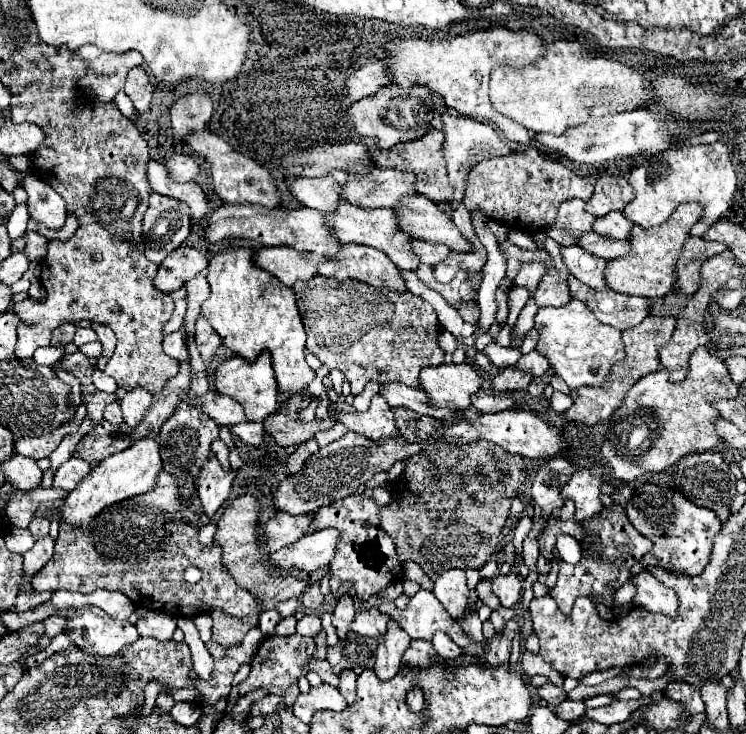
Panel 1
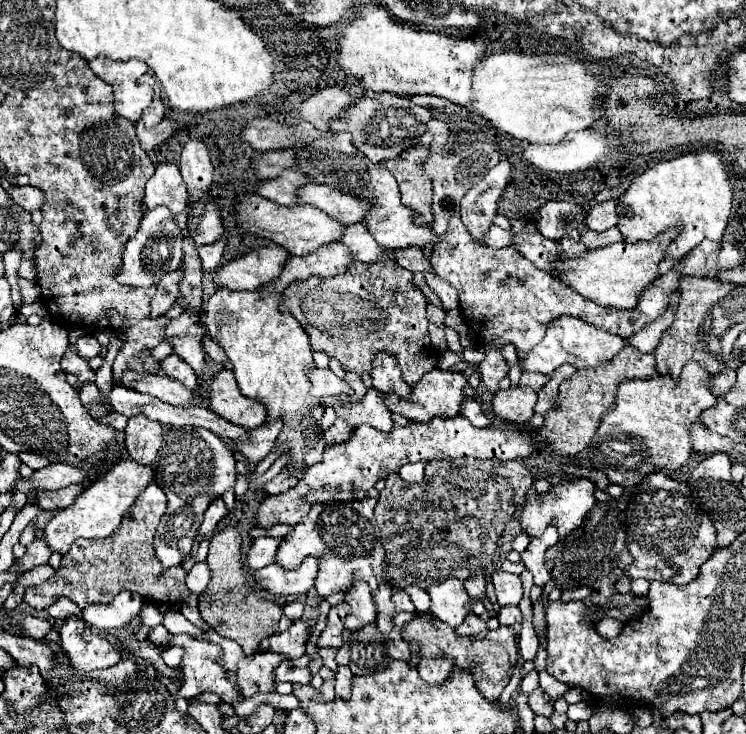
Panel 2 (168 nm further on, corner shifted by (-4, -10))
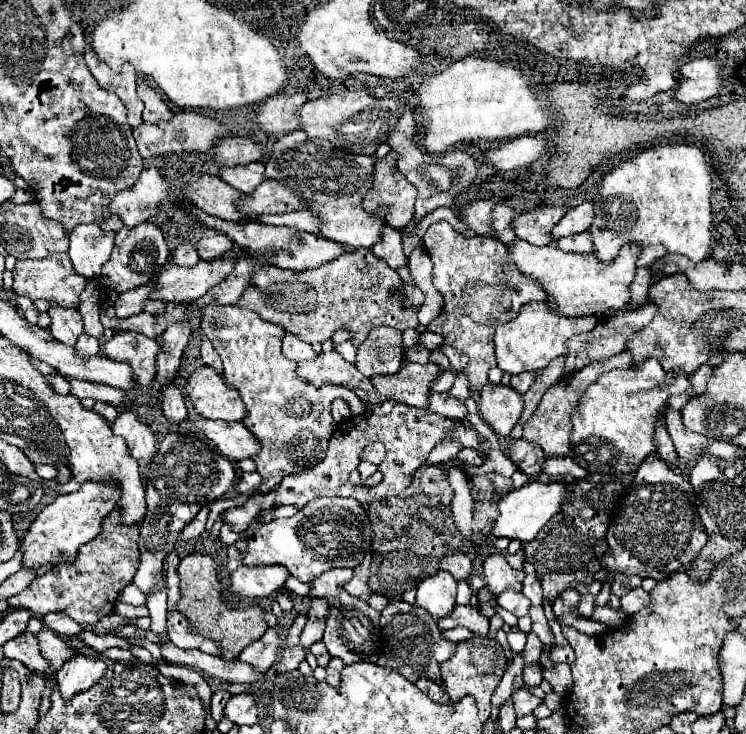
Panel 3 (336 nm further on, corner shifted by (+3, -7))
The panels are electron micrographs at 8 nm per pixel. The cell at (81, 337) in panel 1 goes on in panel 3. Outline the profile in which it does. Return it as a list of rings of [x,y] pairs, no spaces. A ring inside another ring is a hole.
[[[81,334],[81,336],[77,338],[75,348],[77,348],[81,354],[85,354],[85,356],[95,356],[95,354],[99,352],[99,340],[93,338],[93,336],[89,336],[89,334]]]

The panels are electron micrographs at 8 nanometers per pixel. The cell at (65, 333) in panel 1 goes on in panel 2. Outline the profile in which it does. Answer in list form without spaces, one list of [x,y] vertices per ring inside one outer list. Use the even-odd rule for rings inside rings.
[[[68,349],[68,351],[64,353],[64,357],[62,357],[60,363],[62,363],[62,369],[64,369],[66,373],[74,373],[74,375],[78,377],[76,389],[82,389],[86,383],[94,383],[96,371],[92,371],[90,365],[88,365],[88,361],[82,359],[76,351]]]

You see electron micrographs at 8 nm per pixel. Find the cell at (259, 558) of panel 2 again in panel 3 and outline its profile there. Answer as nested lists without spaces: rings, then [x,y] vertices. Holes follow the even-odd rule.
[[[245,538],[239,540],[237,544],[231,544],[231,546],[229,546],[229,550],[227,550],[227,556],[229,556],[229,560],[227,560],[227,568],[229,568],[231,572],[237,570],[237,568],[243,564],[245,550],[247,550],[247,540],[245,540]]]

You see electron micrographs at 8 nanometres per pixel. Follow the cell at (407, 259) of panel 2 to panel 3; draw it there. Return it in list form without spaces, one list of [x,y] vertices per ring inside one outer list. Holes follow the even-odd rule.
[[[385,226],[383,228],[383,238],[381,242],[377,242],[373,248],[371,248],[379,258],[387,260],[387,264],[391,268],[403,268],[407,266],[407,256],[403,254],[403,244],[401,244],[401,232],[391,228],[391,226]]]

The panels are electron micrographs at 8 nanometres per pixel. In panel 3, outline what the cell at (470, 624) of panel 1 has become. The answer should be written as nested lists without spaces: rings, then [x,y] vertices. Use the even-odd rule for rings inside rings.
[[[457,604],[453,608],[451,616],[439,620],[439,628],[441,630],[451,630],[451,628],[457,628],[457,626],[465,626],[465,628],[469,628],[475,634],[487,634],[489,620],[483,618],[477,608],[473,608],[473,606],[459,606]]]

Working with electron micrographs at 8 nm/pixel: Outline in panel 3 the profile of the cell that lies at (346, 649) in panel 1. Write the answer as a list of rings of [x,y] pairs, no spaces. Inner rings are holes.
[[[345,590],[339,592],[337,600],[331,604],[331,616],[327,618],[327,628],[323,642],[327,652],[333,658],[341,658],[345,664],[353,662],[377,662],[381,656],[381,636],[379,636],[379,618],[371,620],[373,610],[363,598],[349,596]]]

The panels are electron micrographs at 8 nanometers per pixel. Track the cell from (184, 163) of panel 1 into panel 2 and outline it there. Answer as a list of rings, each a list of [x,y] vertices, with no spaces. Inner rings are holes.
[[[172,163],[158,165],[156,173],[146,183],[142,211],[150,211],[160,205],[168,207],[174,219],[182,215],[188,207],[188,193],[184,187],[184,179],[180,175],[180,169]]]

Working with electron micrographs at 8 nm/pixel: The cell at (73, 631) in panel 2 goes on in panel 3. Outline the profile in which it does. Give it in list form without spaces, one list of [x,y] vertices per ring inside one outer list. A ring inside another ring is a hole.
[[[75,652],[73,660],[67,660],[57,672],[57,684],[61,696],[69,698],[97,684],[97,680],[107,672],[107,664],[101,658],[89,658],[83,652]]]

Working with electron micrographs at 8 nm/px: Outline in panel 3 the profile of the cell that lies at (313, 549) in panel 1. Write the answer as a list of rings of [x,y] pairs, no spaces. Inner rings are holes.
[[[241,566],[231,572],[231,588],[237,596],[271,596],[285,588],[289,572],[281,566]]]

